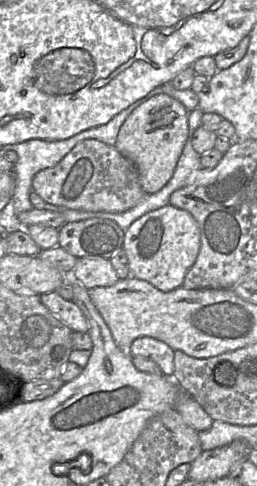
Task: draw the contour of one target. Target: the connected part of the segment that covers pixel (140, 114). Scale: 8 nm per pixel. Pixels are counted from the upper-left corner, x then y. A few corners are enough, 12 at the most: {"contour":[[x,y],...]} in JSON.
{"contour":[[159,94],[121,126],[115,147],[147,195],[172,178],[188,139],[181,102]]}

